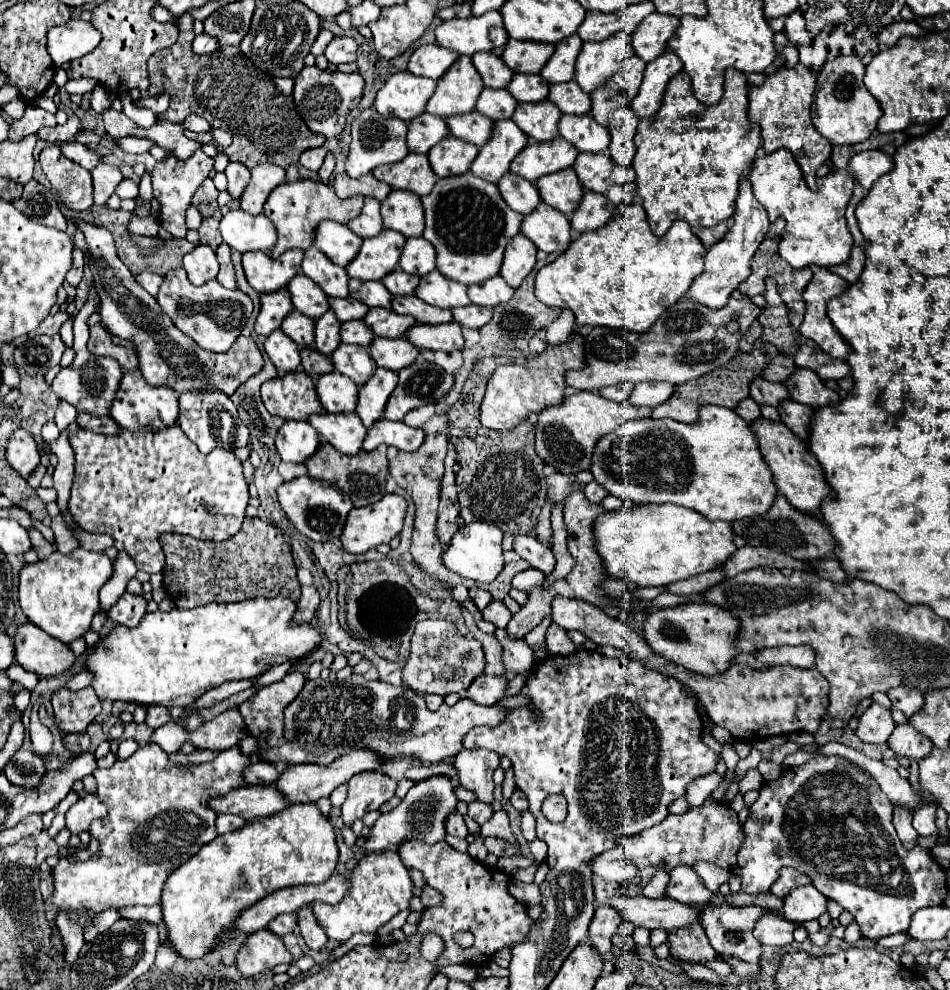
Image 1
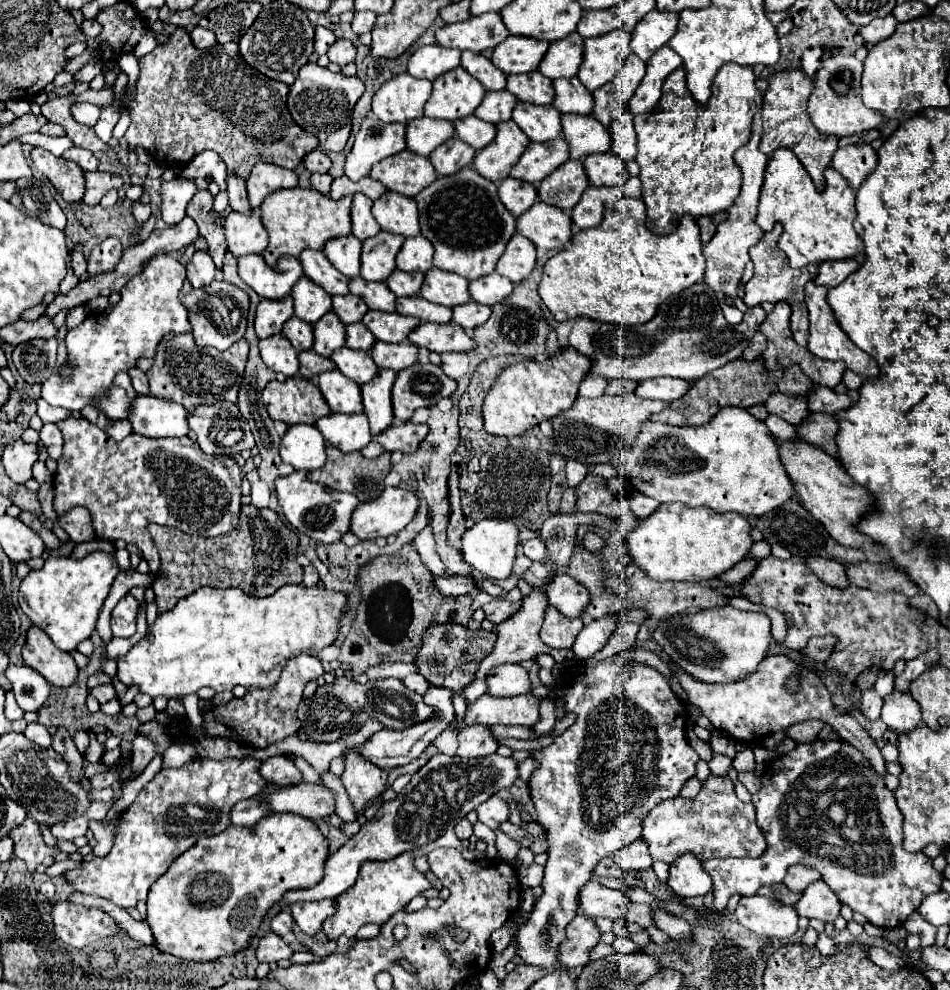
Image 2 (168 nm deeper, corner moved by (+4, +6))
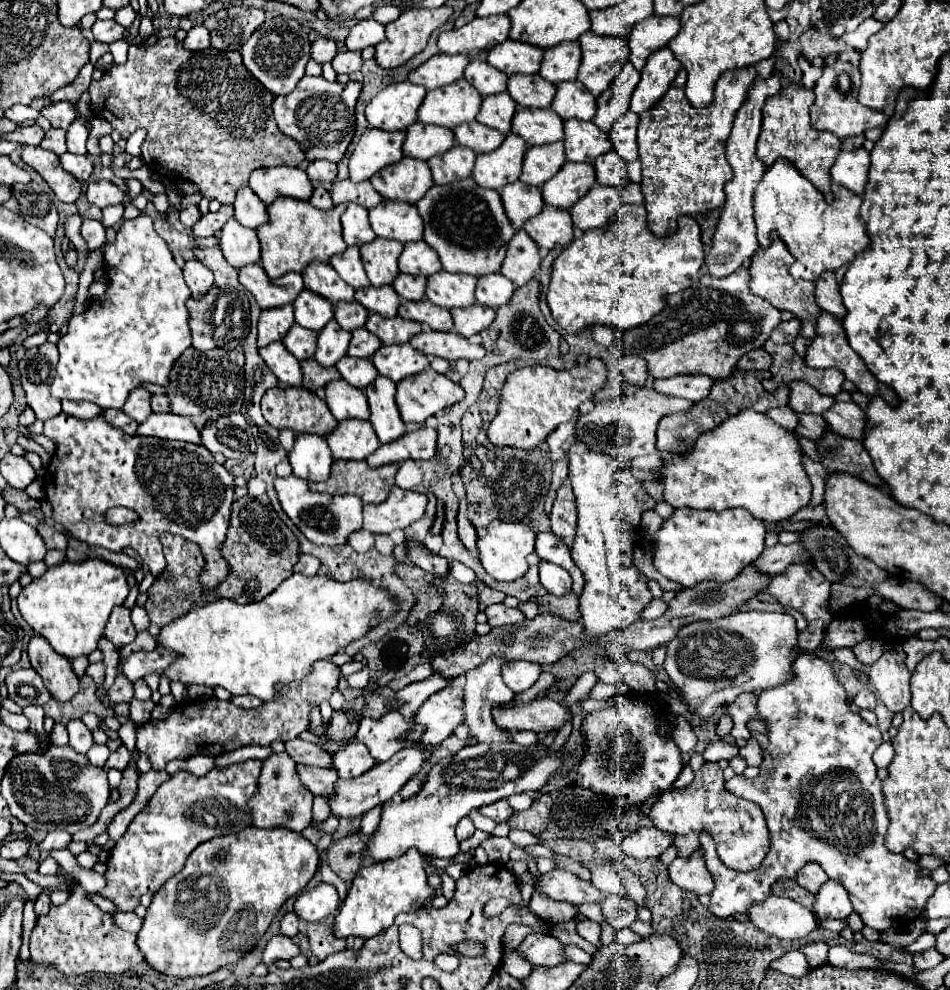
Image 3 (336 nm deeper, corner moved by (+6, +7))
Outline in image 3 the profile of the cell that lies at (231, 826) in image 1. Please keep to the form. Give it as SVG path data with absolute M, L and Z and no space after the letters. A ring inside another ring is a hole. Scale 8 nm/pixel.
M288 753L270 755L268 759L264 759L260 775L260 791L250 801L254 825L262 829L286 827L292 829L294 833L302 833L312 821L312 799L314 795L302 785L296 771L296 763L290 759L290 755Z

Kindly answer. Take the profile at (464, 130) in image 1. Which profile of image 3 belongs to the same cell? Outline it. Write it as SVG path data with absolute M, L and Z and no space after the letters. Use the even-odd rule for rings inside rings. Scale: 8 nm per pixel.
M478 121L458 125L458 129L454 129L454 135L462 147L468 147L478 155L498 149L502 145L502 141L506 139L506 135L498 133L498 129L490 129Z

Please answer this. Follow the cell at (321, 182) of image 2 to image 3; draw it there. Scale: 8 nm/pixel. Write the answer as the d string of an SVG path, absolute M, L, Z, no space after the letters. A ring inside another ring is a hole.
M318 185L318 187L314 189L314 193L312 193L312 197L310 197L310 203L312 203L316 209L332 209L332 207L334 207L334 203L332 203L332 199L330 199L330 193L328 193L322 185Z

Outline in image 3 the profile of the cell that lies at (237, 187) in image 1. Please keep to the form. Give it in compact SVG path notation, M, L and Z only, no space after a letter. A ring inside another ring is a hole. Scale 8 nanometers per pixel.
M250 187L238 189L236 201L234 201L234 209L236 209L234 215L236 215L238 223L242 223L244 227L258 229L260 225L268 223L266 205L262 205L260 197Z

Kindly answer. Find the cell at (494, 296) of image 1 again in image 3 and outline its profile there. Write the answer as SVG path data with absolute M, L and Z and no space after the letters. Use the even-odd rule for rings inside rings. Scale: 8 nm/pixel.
M502 273L478 277L476 301L478 301L480 305L498 309L498 307L504 305L506 301L510 301L512 293L514 293L514 285L512 285Z

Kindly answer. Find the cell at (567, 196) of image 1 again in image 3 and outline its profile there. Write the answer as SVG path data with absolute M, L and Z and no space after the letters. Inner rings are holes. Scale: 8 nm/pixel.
M566 161L562 169L542 185L542 197L546 205L558 209L570 209L580 197L584 197L596 183L596 173L592 163L570 163Z

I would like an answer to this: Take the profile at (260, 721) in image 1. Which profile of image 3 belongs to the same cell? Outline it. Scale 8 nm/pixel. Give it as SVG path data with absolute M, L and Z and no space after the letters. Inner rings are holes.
M318 661L314 671L302 681L290 683L278 697L256 709L236 707L232 701L220 701L216 697L188 699L174 707L166 719L152 719L142 727L136 727L138 751L146 753L152 761L152 769L164 769L172 759L188 759L194 755L216 757L222 751L234 751L244 745L270 745L272 741L296 739L298 733L308 729L310 711L328 701L338 689L340 667L330 661Z

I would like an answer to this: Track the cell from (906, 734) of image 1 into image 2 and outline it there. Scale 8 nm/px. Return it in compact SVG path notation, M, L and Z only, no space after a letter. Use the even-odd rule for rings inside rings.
M894 690L890 696L884 698L882 722L888 726L888 730L896 734L908 734L920 724L920 720L922 720L920 706L908 692L902 694Z

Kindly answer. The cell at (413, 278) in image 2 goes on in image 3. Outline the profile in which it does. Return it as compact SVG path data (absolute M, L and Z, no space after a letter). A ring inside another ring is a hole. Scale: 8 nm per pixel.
M400 273L396 277L396 281L392 283L394 291L408 301L418 301L424 299L424 291L426 291L426 277L422 275L404 275Z

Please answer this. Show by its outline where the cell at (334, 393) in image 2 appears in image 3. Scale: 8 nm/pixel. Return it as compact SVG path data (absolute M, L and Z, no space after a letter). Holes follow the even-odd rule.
M344 379L326 385L326 403L330 413L338 419L368 419L370 409L362 389L348 385Z

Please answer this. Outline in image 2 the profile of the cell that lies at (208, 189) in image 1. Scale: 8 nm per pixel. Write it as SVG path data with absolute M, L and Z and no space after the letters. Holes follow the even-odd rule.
M198 190L188 202L186 214L198 224L200 234L206 239L209 254L215 266L220 268L227 253L227 246L224 228L220 226L220 216L214 210L214 196L208 190Z

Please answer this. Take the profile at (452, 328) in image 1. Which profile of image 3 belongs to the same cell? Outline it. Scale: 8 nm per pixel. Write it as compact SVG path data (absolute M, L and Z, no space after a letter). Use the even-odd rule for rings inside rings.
M422 331L410 339L410 345L424 355L442 357L448 361L456 359L482 359L486 349L482 345L472 345L468 339L458 335L456 331L440 333L440 331Z

